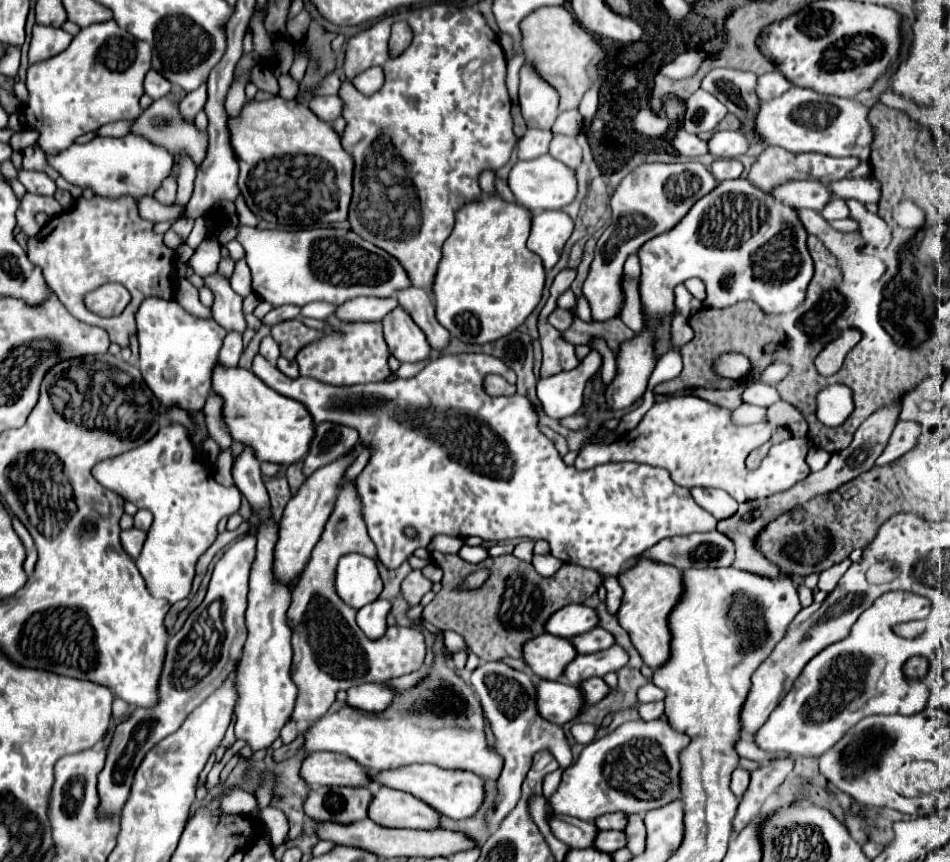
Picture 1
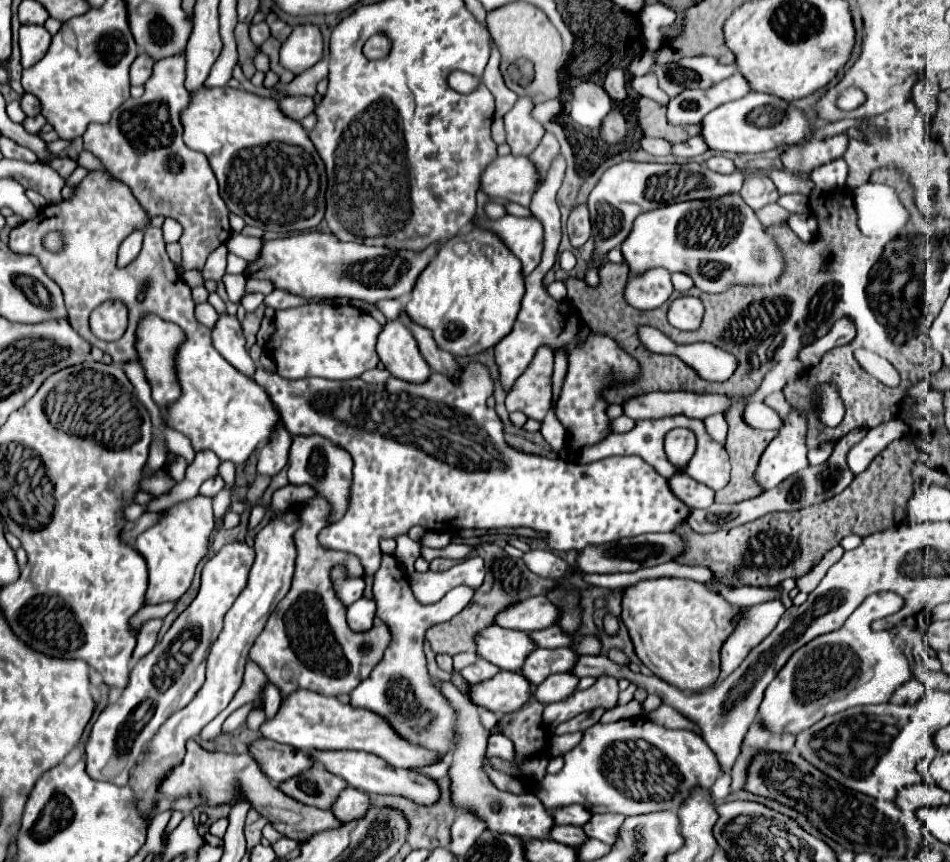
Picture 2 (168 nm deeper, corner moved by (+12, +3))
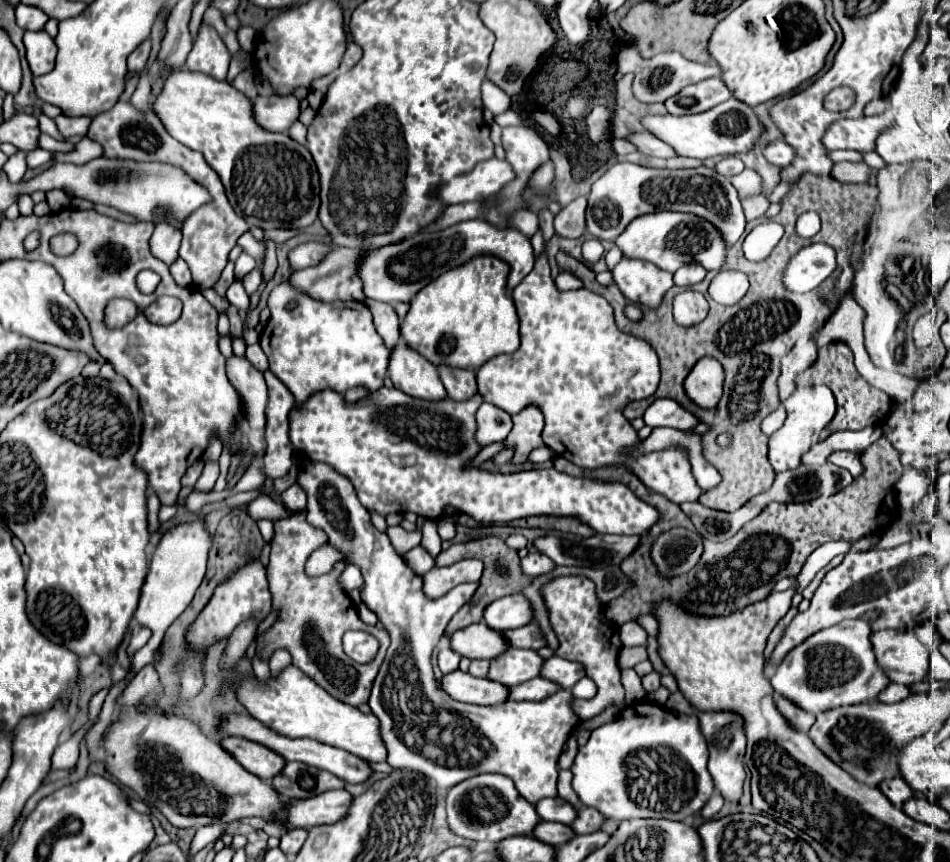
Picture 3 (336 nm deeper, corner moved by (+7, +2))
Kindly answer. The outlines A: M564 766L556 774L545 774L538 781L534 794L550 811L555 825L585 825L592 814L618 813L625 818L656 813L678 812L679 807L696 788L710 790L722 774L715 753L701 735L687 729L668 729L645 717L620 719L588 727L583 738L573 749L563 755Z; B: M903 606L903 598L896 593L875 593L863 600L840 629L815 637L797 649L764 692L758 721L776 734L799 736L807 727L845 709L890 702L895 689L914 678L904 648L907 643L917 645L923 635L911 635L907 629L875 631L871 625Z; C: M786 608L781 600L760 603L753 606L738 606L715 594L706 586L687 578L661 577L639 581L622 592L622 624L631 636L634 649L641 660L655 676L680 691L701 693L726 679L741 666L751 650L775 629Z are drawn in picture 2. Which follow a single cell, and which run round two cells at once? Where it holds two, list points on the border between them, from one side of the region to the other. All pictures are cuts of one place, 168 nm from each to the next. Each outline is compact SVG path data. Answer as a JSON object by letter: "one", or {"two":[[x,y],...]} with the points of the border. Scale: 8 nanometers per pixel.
{"A":{"two":[[550,812],[557,806],[578,803],[591,814]]},"B":"one","C":{"two":[[744,607],[743,617],[720,648],[717,683]]}}

